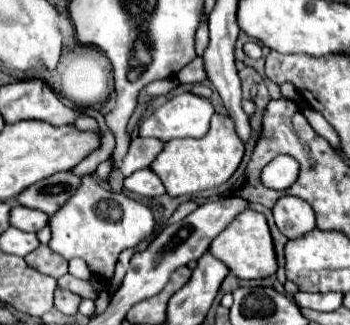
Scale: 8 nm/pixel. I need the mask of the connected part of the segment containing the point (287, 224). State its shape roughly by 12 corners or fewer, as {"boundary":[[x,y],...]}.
{"boundary":[[282,196],[274,222],[286,238],[316,228],[310,204]]}

